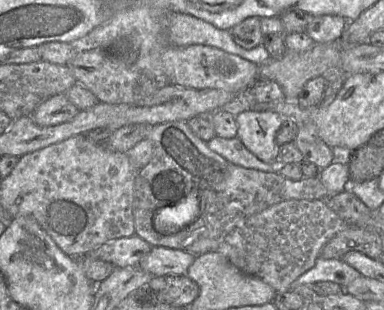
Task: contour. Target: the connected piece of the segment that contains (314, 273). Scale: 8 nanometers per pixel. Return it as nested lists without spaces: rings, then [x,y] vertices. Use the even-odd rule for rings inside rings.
[[[319,257],[310,270],[294,281],[291,285],[291,291],[294,291],[294,288],[298,286],[320,281],[334,282],[346,287],[361,276],[361,273],[342,259],[323,259]]]

